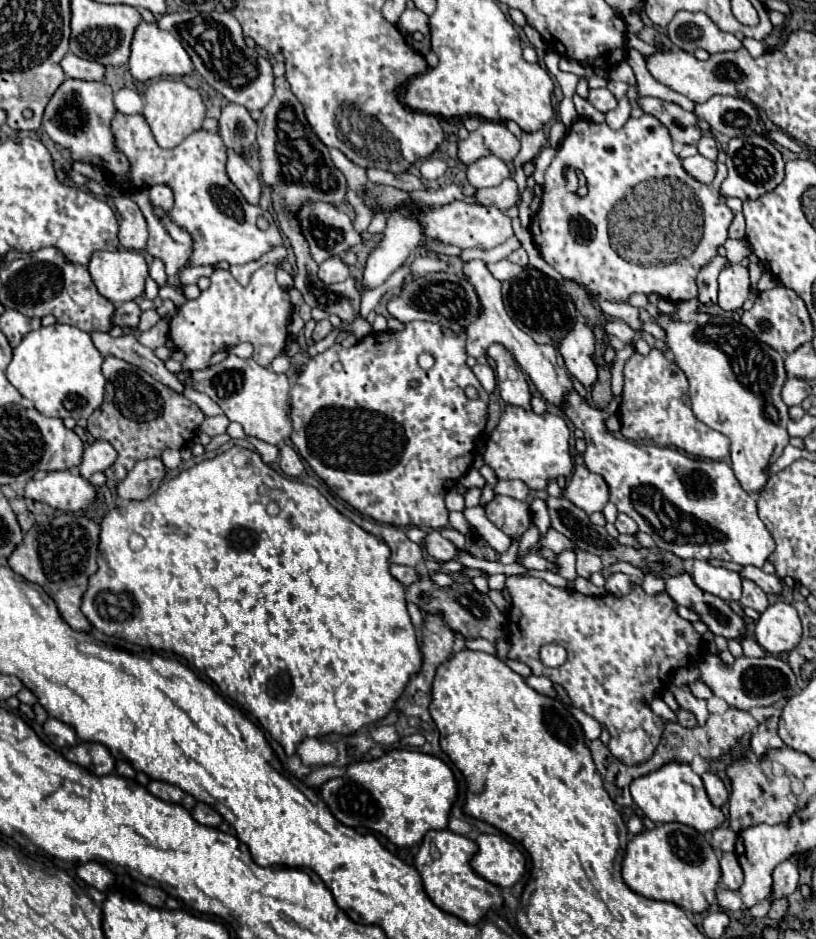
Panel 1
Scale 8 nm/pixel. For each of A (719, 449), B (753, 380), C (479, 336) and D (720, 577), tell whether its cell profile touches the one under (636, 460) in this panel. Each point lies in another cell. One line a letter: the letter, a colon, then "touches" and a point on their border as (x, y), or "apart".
A: touches (674, 448)
B: touches (738, 480)
C: touches (565, 398)
D: touches (698, 559)

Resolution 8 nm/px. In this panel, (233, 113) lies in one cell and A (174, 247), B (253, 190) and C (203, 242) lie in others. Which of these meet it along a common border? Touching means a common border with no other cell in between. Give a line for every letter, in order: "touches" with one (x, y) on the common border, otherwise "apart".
A: apart
B: touches (235, 152)
C: touches (222, 140)

